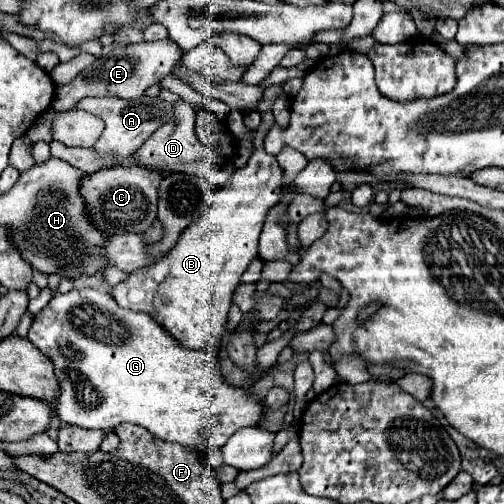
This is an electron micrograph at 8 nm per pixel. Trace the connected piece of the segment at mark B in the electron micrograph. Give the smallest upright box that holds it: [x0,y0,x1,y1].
[111,149,283,349]

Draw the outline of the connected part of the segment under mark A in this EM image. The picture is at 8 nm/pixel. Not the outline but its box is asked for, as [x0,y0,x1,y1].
[73,95,173,165]

